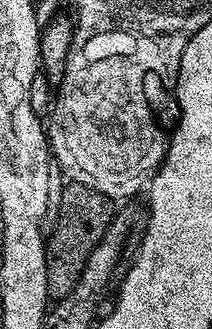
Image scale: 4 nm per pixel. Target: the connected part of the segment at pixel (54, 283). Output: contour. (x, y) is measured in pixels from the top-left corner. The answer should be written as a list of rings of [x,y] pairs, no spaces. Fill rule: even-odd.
[[[68,181],[61,192],[59,205],[54,207],[55,227],[50,227],[45,238],[47,247],[47,292],[52,299],[58,300],[69,296],[81,280],[81,268],[85,268],[85,260],[97,248],[101,236],[105,236],[105,228],[109,228],[113,217],[112,199],[80,182]]]

